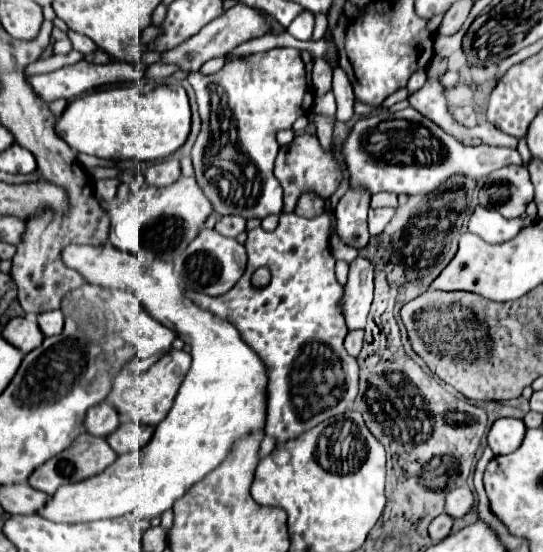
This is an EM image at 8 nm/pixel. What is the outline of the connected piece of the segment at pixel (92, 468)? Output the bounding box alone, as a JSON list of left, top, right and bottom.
[30,432,118,494]

